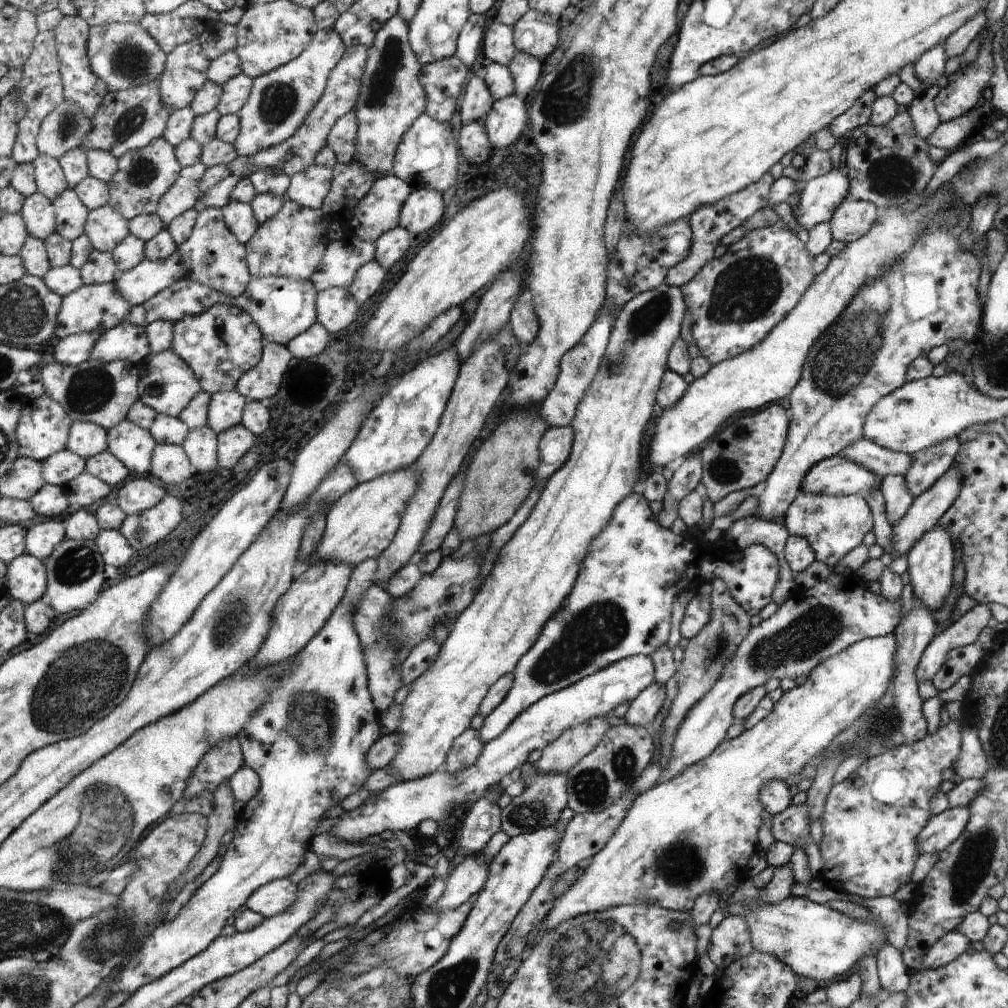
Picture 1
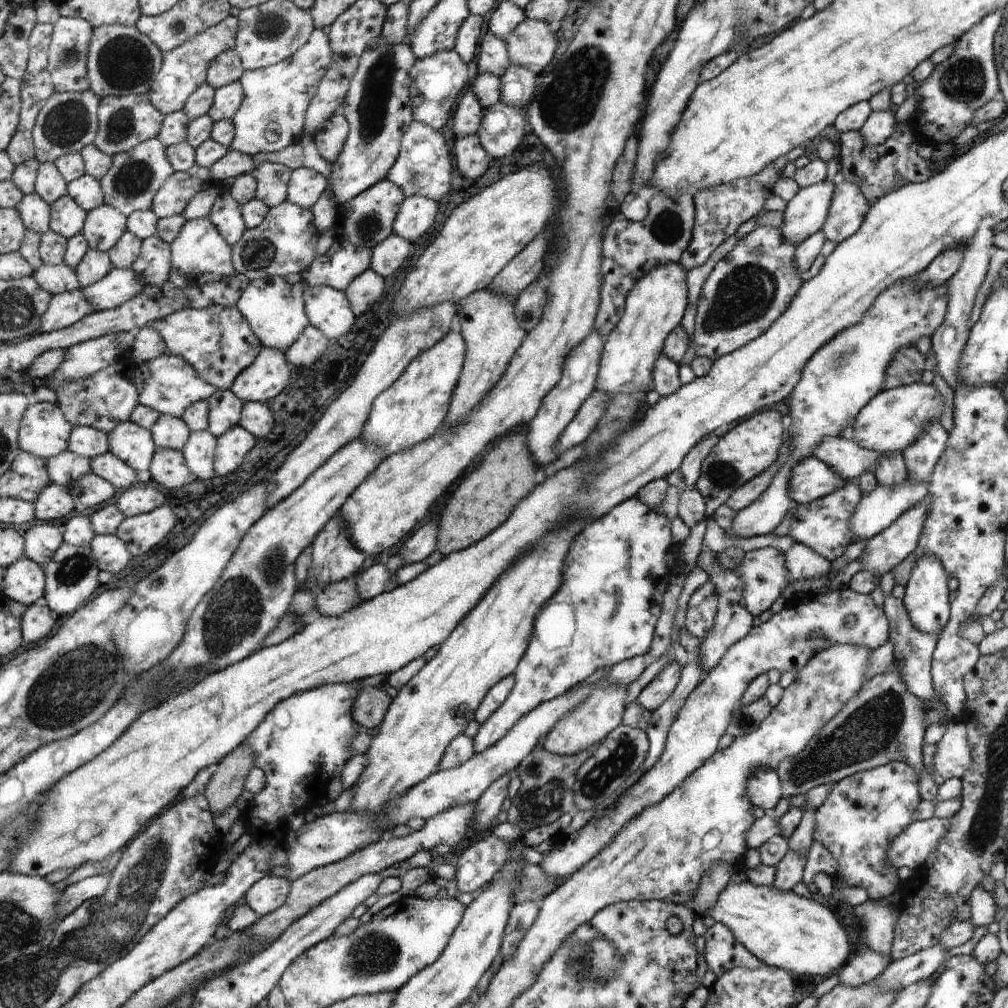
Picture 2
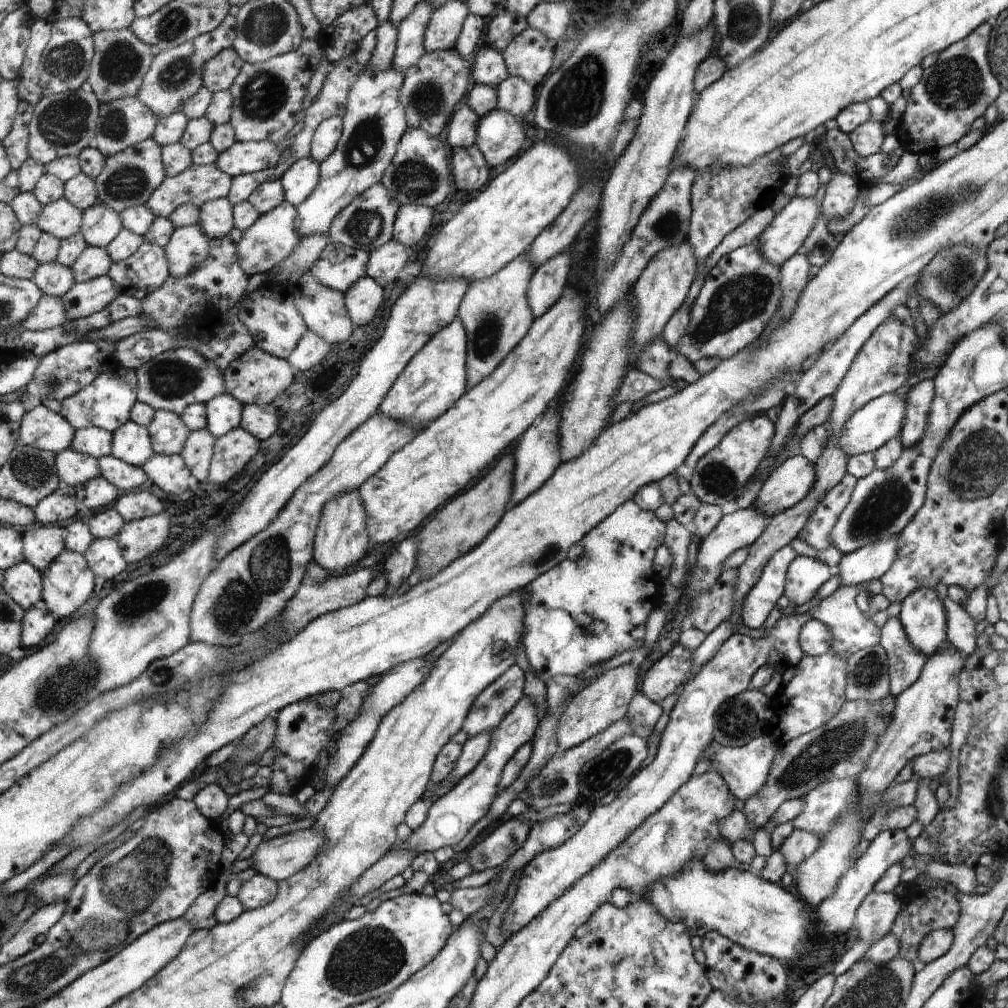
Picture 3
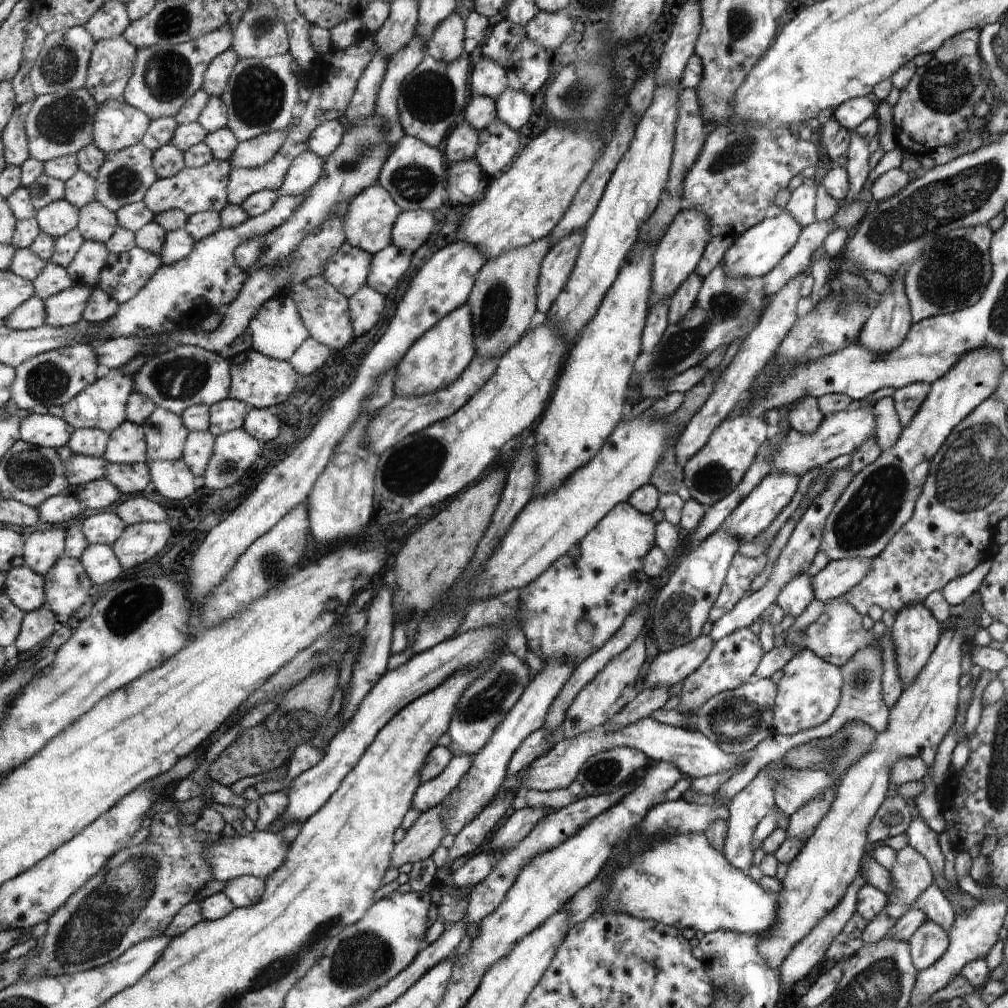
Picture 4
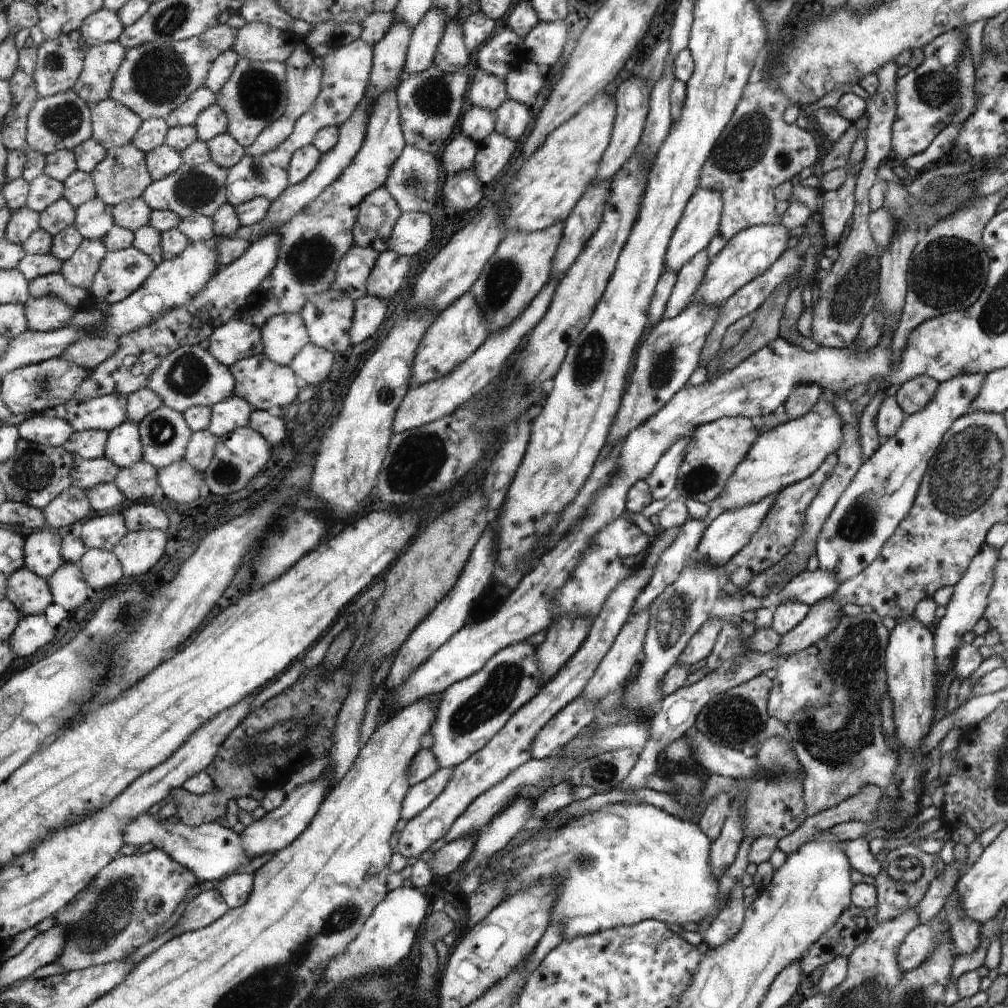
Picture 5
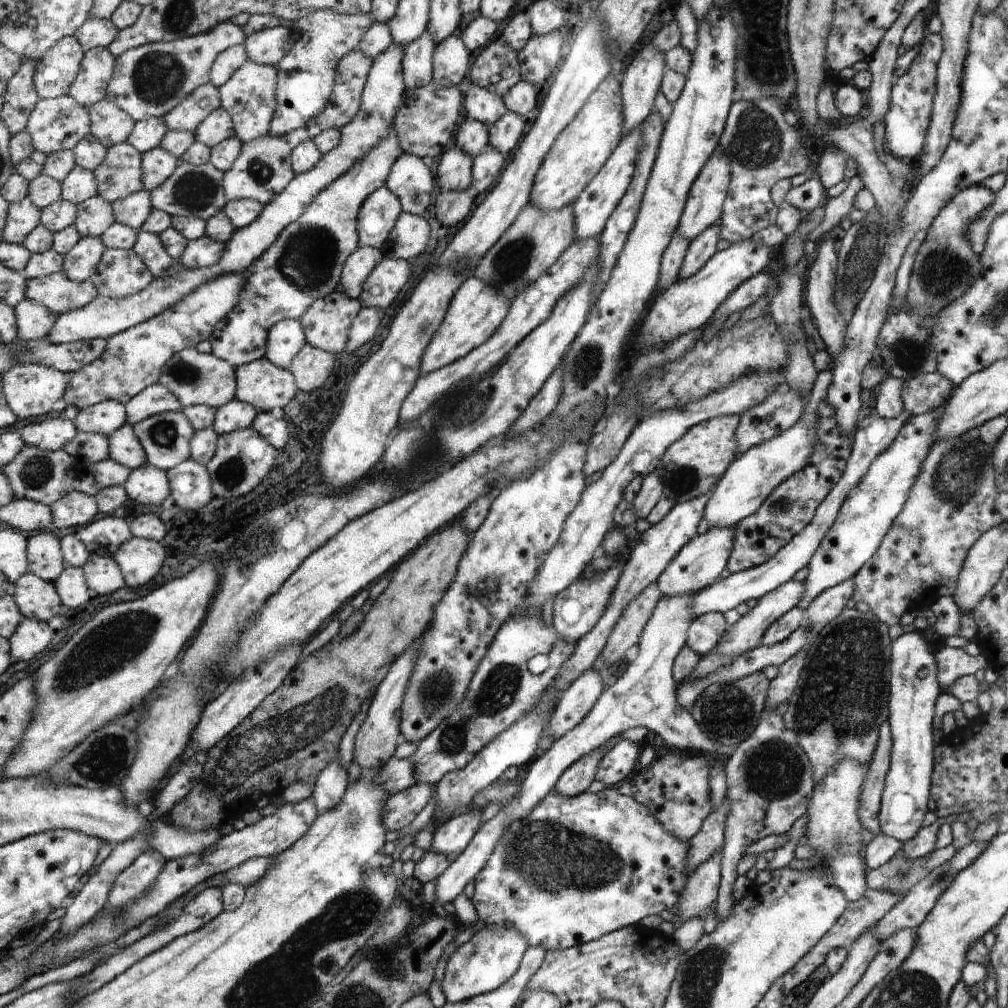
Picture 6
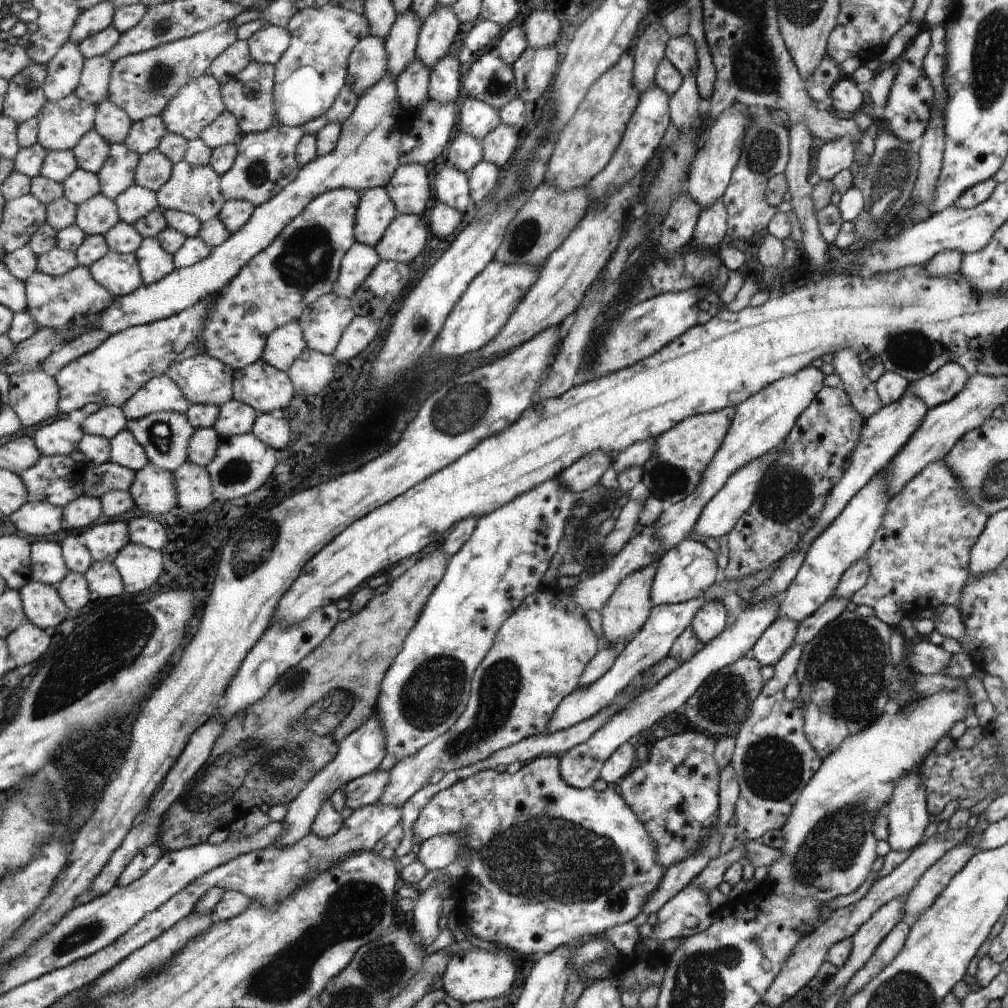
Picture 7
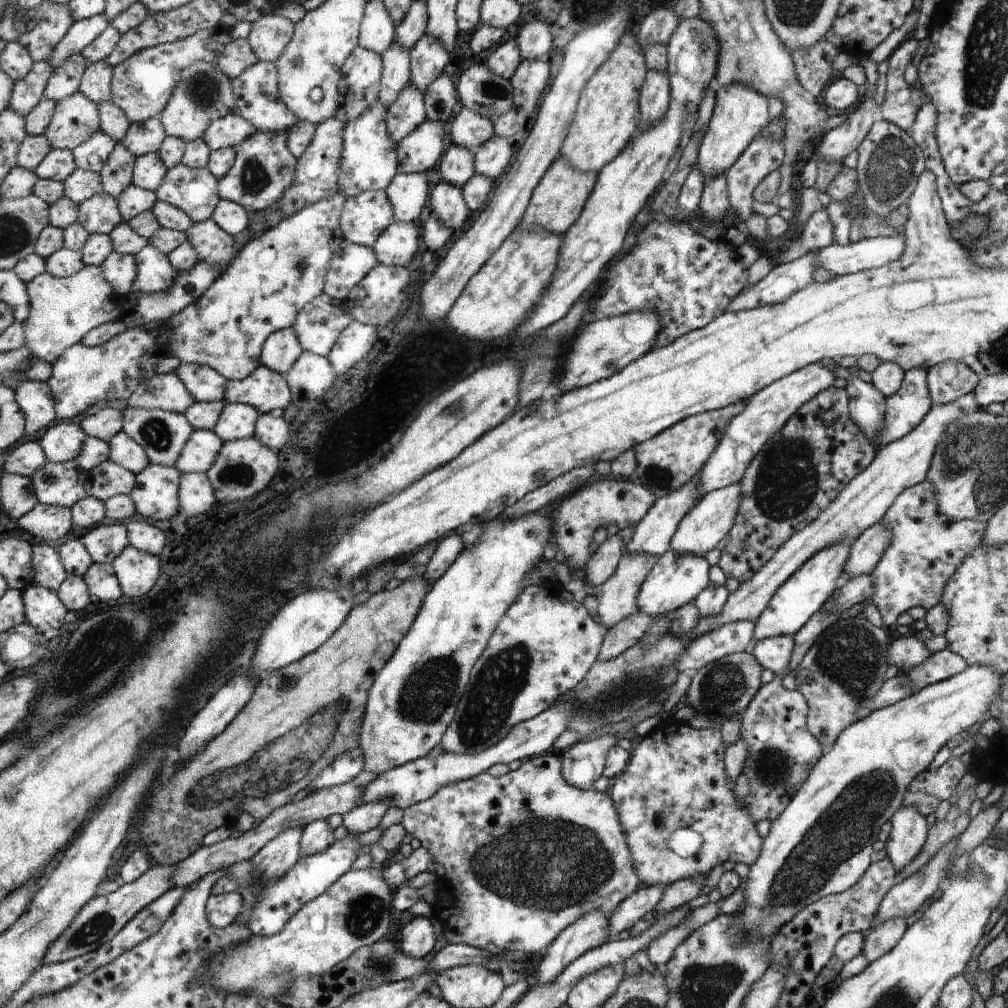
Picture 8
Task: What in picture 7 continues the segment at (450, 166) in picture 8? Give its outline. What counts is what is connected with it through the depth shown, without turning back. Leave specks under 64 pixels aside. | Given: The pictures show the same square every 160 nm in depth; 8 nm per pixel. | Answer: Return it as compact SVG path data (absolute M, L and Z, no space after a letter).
M457 132L448 149L448 162L467 177L483 160L484 147L480 141L464 132Z

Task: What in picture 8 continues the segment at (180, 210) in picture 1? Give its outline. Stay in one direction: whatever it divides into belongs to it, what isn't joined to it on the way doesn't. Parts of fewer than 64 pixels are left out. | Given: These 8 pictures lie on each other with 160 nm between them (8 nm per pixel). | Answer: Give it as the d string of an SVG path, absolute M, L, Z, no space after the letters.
M185 163L169 170L166 182L158 190L160 201L168 202L184 210L196 223L210 221L222 202L221 183L210 168L195 168Z

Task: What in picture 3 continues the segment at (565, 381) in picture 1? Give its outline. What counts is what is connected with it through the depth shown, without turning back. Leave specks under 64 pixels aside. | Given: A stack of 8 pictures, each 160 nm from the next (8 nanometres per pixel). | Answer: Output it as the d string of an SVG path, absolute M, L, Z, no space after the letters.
M550 406L538 422L531 424L522 438L516 443L512 453L516 463L513 478L513 493L510 495L508 508L515 507L519 502L534 494L551 476L560 464L559 460L559 422L560 415L556 408Z

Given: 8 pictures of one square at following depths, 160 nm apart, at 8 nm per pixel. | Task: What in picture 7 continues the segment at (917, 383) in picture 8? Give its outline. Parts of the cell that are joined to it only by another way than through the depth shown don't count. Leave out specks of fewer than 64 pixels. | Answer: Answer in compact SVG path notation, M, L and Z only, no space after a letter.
M907 388L899 401L884 405L876 414L865 420L861 442L854 452L850 467L844 472L840 482L830 491L828 502L813 528L801 538L794 549L799 549L804 545L810 546L811 542L842 512L850 499L885 468L890 459L894 458L910 440L914 431L924 420L928 409L926 403Z

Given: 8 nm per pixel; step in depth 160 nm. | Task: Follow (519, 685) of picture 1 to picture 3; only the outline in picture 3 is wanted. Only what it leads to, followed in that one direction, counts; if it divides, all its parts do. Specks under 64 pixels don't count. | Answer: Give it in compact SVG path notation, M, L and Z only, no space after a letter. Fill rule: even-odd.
M630 499L616 512L609 514L582 541L584 551L576 561L567 557L522 590L525 605L524 647L530 668L545 682L548 676L565 674L582 678L586 669L606 662L628 648L637 648L644 638L644 624L650 612L660 604L660 584L664 578L654 572L654 552L663 544L666 524L652 511L644 512ZM790 545L778 550L764 567L758 582L750 589L743 604L741 620L748 628L759 628L768 612L776 606L776 600L784 594L788 580L788 564L796 559ZM528 590L530 612L528 612ZM536 608L564 610L574 620L574 634L556 650L552 636L534 624ZM494 731L480 733L477 737L469 738L462 745L459 759L454 763L454 768L449 776L444 778L441 784L444 787L456 785L461 778L468 776L480 764L482 758L488 753L490 743L493 740Z

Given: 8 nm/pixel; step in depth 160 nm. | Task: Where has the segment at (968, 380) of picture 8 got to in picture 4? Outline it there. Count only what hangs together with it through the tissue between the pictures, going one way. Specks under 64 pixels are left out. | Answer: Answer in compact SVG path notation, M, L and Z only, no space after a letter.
M924 381L895 390L893 395L894 406L903 428L909 425L921 404L927 399L930 387L931 384Z

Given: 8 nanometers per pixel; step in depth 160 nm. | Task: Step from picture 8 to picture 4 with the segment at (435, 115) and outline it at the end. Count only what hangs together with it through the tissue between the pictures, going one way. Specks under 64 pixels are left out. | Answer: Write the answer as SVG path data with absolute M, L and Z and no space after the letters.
M453 13L435 30L426 50L438 61L452 62L465 52L464 20Z

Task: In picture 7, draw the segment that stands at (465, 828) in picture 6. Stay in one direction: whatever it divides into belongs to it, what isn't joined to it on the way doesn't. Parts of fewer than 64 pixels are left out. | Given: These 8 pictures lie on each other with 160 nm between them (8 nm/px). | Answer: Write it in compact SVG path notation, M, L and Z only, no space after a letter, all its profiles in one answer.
M448 834L429 838L420 845L417 859L426 870L444 869L448 864L457 860L459 854L458 836Z

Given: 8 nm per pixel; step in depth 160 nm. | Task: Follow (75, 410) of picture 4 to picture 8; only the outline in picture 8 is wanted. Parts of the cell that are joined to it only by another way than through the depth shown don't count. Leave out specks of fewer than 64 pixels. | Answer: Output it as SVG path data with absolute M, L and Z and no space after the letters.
M107 407L101 409L97 414L79 421L89 436L100 438L110 443L115 437L118 437L118 434L125 431L125 416L124 411Z

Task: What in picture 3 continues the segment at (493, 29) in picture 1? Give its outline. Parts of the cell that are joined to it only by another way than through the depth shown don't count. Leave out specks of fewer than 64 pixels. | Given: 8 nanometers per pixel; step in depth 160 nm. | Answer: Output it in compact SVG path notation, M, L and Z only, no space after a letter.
M488 44L479 48L475 62L472 65L472 76L476 83L494 88L509 77L504 57Z

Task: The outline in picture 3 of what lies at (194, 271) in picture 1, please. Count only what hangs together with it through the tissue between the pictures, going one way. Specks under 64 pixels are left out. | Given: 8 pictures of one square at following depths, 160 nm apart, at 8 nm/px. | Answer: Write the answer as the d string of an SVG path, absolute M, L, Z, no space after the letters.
M201 224L177 228L167 248L172 275L181 277L190 274L205 263L213 240Z

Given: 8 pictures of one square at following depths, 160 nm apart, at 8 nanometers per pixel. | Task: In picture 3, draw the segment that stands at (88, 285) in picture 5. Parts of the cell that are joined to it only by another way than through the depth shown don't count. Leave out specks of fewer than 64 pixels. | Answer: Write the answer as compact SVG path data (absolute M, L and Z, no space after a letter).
M89 245L73 266L77 275L77 282L93 281L108 275L114 263L115 260L109 249Z

